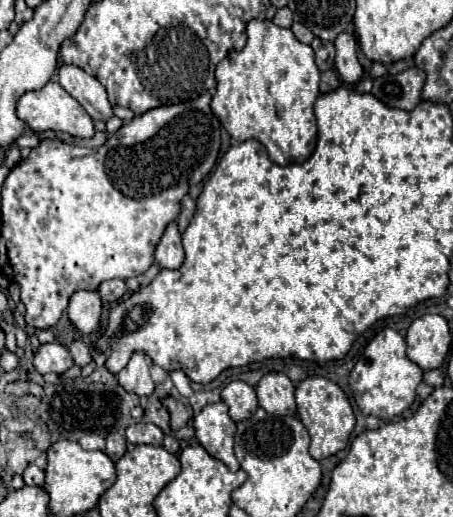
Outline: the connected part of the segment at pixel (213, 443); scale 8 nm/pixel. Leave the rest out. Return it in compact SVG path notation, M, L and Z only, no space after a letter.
M213 403L203 407L193 417L195 437L209 455L223 461L231 471L239 471L239 463L233 453L235 421L227 415L225 403Z

